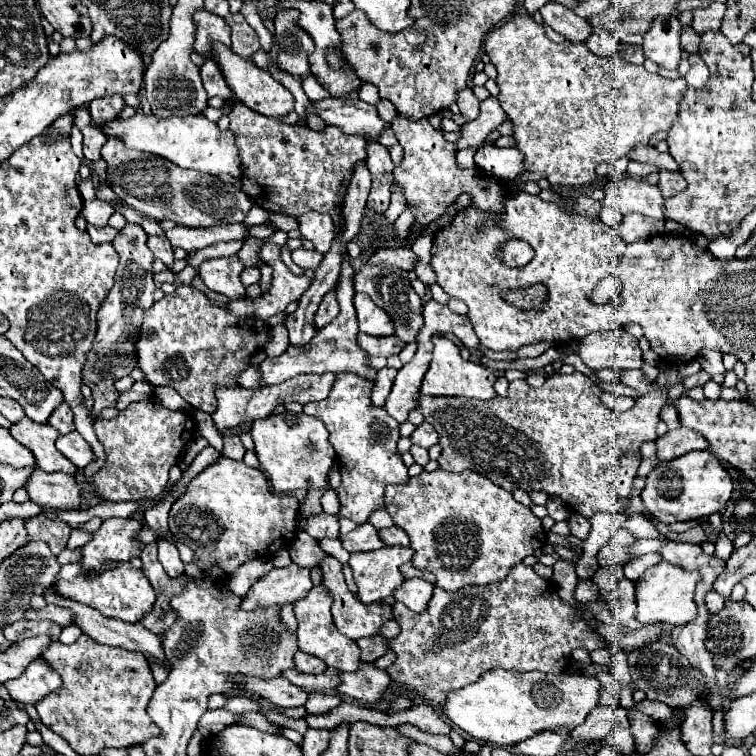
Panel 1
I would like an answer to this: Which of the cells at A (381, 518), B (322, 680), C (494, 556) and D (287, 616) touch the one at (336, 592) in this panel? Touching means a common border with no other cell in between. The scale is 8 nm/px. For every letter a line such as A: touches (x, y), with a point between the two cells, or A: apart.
A: apart
B: apart
C: apart
D: apart

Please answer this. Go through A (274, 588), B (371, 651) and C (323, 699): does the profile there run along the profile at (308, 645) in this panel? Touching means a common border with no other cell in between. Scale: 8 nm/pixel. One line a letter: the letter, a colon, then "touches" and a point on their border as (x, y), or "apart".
A: touches (304, 597)
B: touches (360, 650)
C: apart

